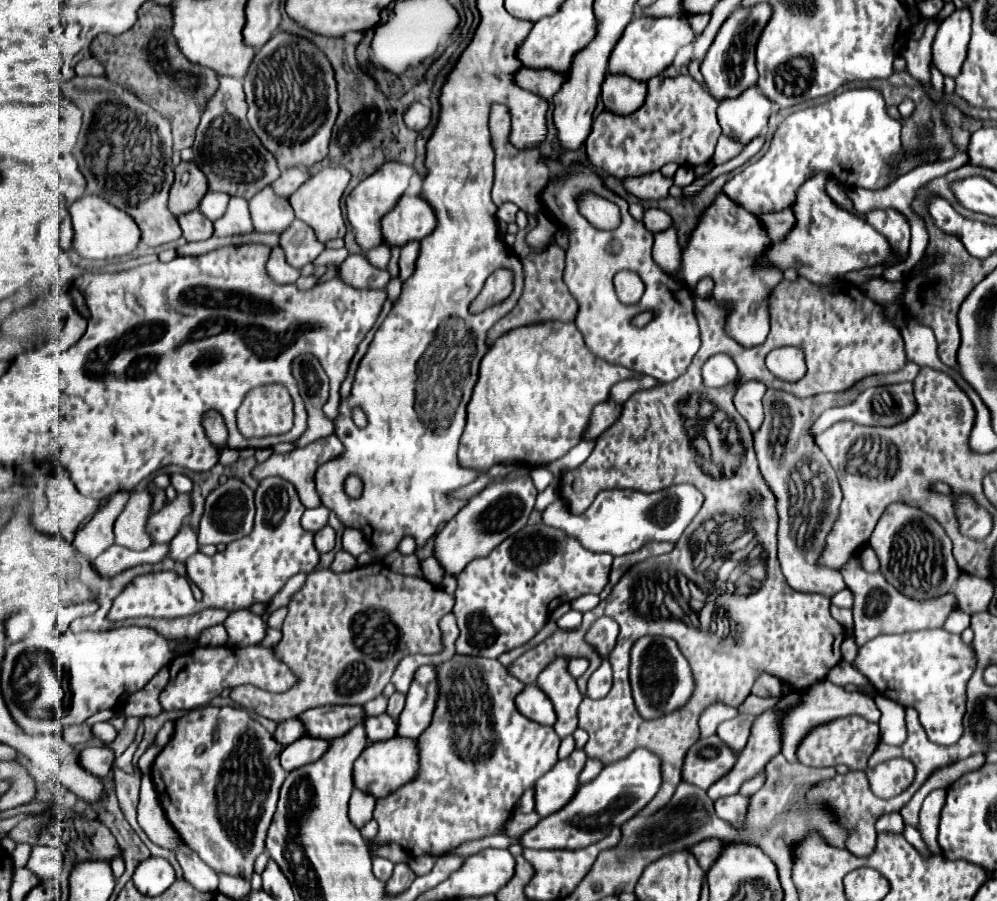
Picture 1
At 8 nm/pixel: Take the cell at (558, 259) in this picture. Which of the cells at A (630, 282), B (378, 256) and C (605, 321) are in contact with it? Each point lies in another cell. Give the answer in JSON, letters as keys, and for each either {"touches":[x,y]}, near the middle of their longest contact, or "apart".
{"A":"apart","B":"apart","C":{"touches":[568,287]}}

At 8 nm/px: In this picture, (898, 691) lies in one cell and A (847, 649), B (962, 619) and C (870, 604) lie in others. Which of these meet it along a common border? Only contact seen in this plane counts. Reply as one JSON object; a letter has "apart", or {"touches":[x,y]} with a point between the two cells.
{"A":{"touches":[855,656]},"B":{"touches":[950,631]},"C":{"touches":[900,634]}}

